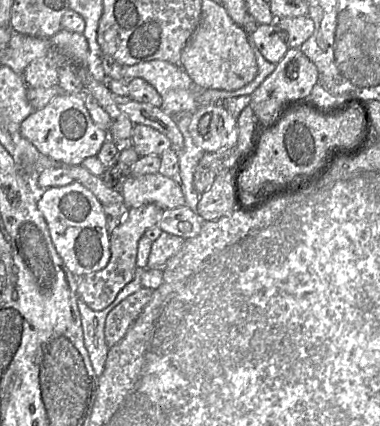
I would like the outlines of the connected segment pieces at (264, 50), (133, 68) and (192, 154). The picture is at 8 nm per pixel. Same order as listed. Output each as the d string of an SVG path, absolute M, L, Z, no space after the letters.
M258 24L251 36L257 49L269 62L277 64L288 51L288 46L283 42L284 35L277 24Z
M162 60L123 66L122 77L125 79L144 79L156 89L162 98L170 90L195 89L196 87L180 64L172 64Z
M183 115L176 121L176 125L180 130L184 146L182 150L177 151L179 159L179 184L182 188L185 202L194 212L197 210L200 195L194 188L194 173L198 162L203 157L205 151L195 145L189 131L191 115Z

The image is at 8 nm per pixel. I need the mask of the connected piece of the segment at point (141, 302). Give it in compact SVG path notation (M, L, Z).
M141 287L117 304L107 315L104 327L105 341L109 348L116 345L151 301L154 290Z

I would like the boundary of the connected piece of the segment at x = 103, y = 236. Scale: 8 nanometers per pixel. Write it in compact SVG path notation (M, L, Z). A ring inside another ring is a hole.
M81 183L41 190L37 206L43 214L52 242L69 271L76 277L104 268L111 257L110 232L104 207L98 198Z

